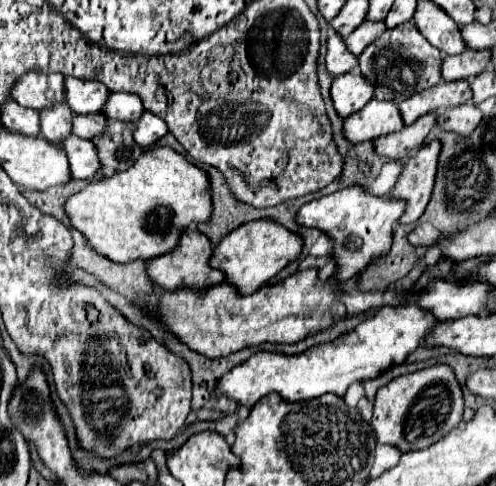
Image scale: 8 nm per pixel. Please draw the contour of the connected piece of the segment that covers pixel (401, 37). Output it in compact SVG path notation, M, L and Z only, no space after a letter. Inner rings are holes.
M413 22L399 24L387 30L381 38L369 44L359 56L361 74L375 86L375 98L379 100L405 100L425 88L441 82L441 52L431 46Z

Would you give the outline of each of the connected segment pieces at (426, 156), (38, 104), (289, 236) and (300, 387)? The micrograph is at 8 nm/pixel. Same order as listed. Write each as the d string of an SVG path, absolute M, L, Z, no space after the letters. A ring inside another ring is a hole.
M433 140L417 150L415 156L411 156L403 172L391 190L393 198L405 198L407 200L407 210L403 218L399 220L401 224L413 224L421 218L425 212L425 206L431 200L433 184L435 184L435 174L437 174L437 162L441 154L441 142Z
M25 74L13 88L13 100L25 108L51 108L65 104L65 76Z
M271 218L251 220L231 230L213 252L213 268L225 272L229 284L237 284L241 292L255 292L261 284L269 282L281 268L297 260L303 250L303 238Z
M411 290L397 306L385 306L375 316L361 322L355 330L341 334L329 344L313 346L301 354L281 354L281 352L255 352L249 360L227 372L217 386L217 392L225 392L235 402L251 408L257 400L271 392L279 392L285 400L311 400L327 392L345 396L353 382L363 382L377 378L381 368L377 362L387 362L387 370L395 364L407 360L407 356L425 342L425 336L439 324L433 312L419 308L417 298L411 298Z

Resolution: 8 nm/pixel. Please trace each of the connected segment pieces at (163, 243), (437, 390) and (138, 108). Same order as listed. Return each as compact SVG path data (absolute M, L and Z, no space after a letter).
M153 146L139 160L111 178L97 180L73 194L65 212L73 228L81 230L89 244L113 262L149 260L171 252L185 228L205 222L213 214L209 174L169 146Z
M437 364L413 374L393 378L389 384L379 388L375 398L375 434L377 442L393 444L399 450L421 450L463 422L463 392L451 366Z
M111 94L109 104L101 110L107 118L113 120L123 120L123 122L137 122L141 114L145 112L143 102L137 94Z

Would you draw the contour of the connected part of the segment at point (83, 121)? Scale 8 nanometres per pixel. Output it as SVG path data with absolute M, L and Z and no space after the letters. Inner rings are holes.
M93 114L93 116L75 116L73 120L73 134L81 138L95 138L103 136L107 128L107 118L103 114Z

